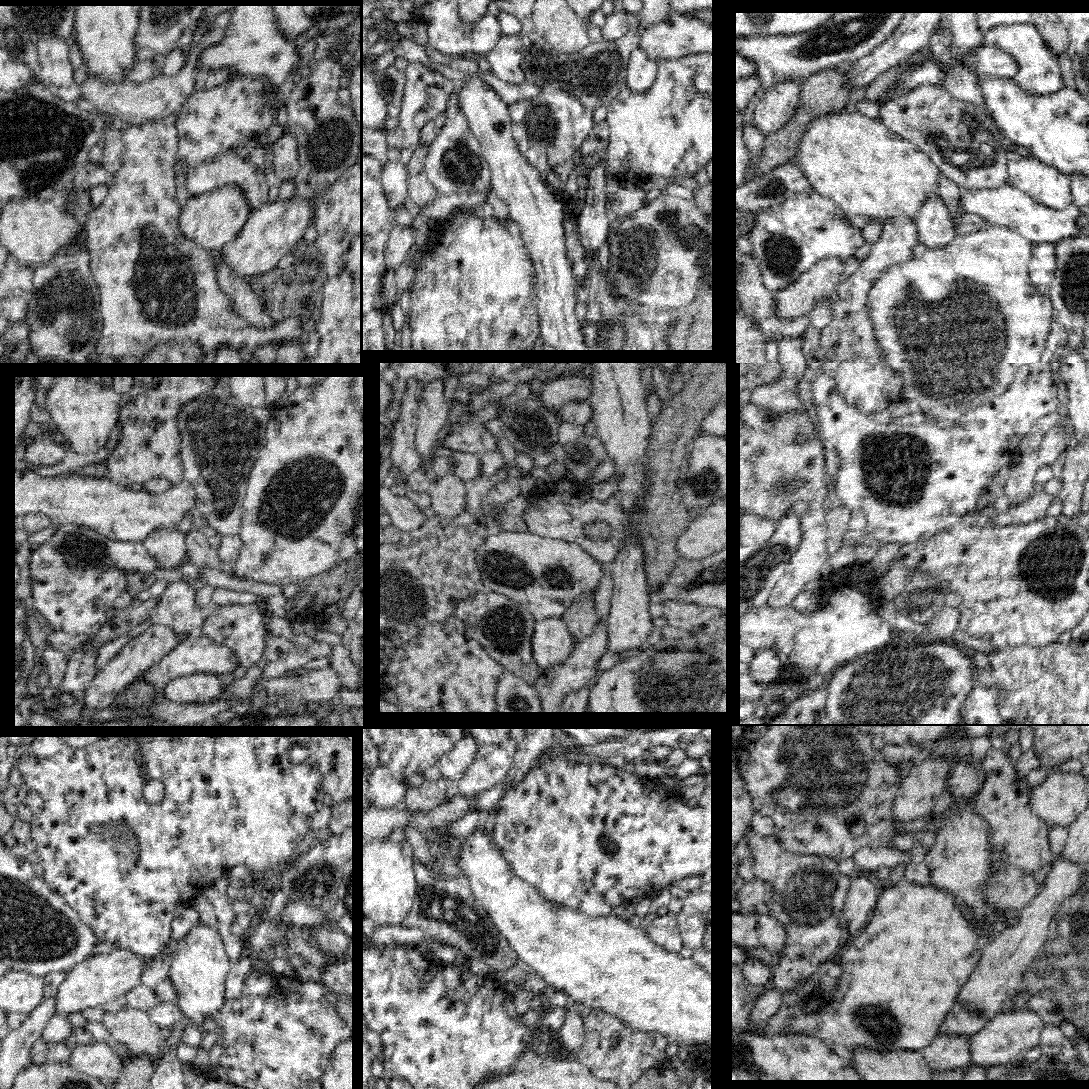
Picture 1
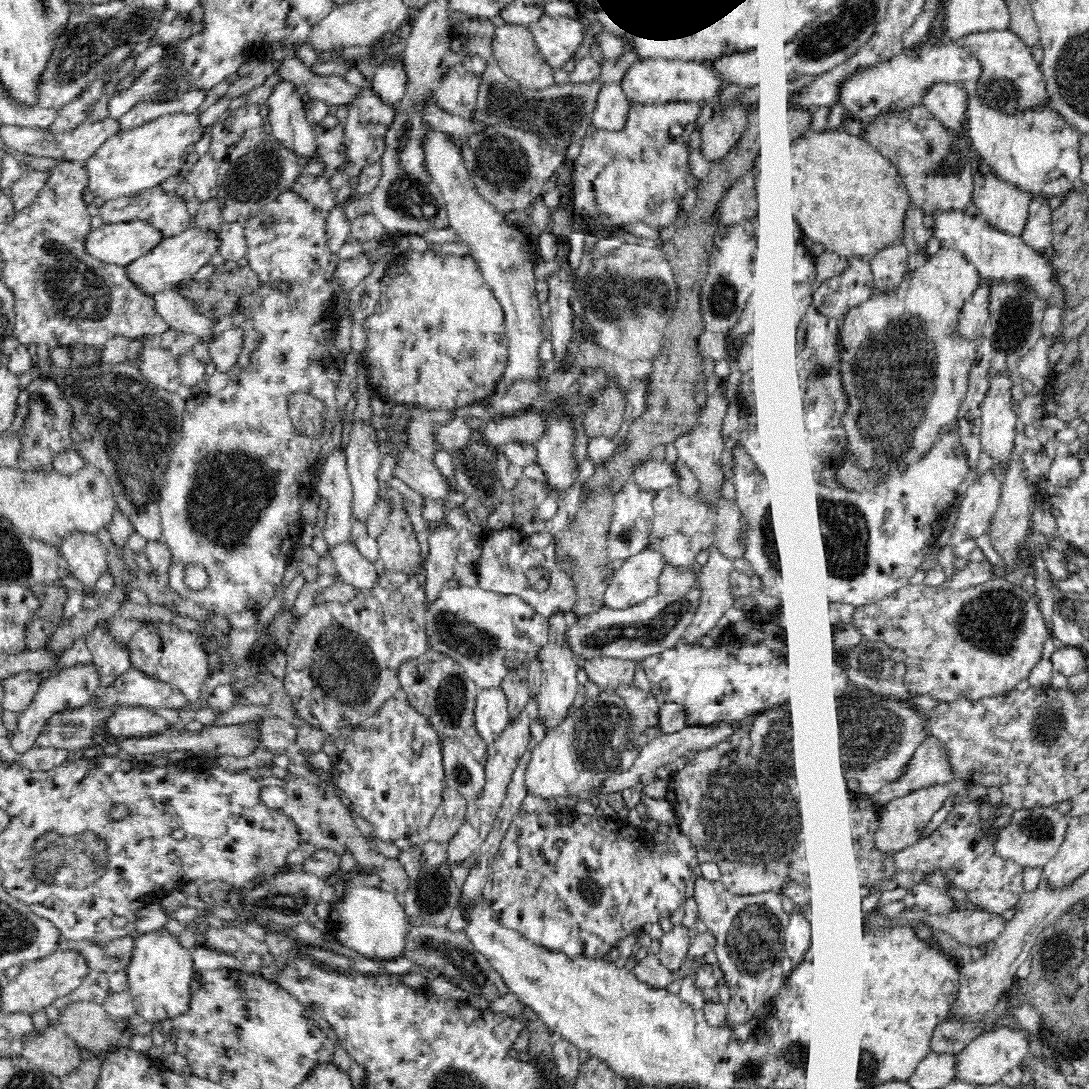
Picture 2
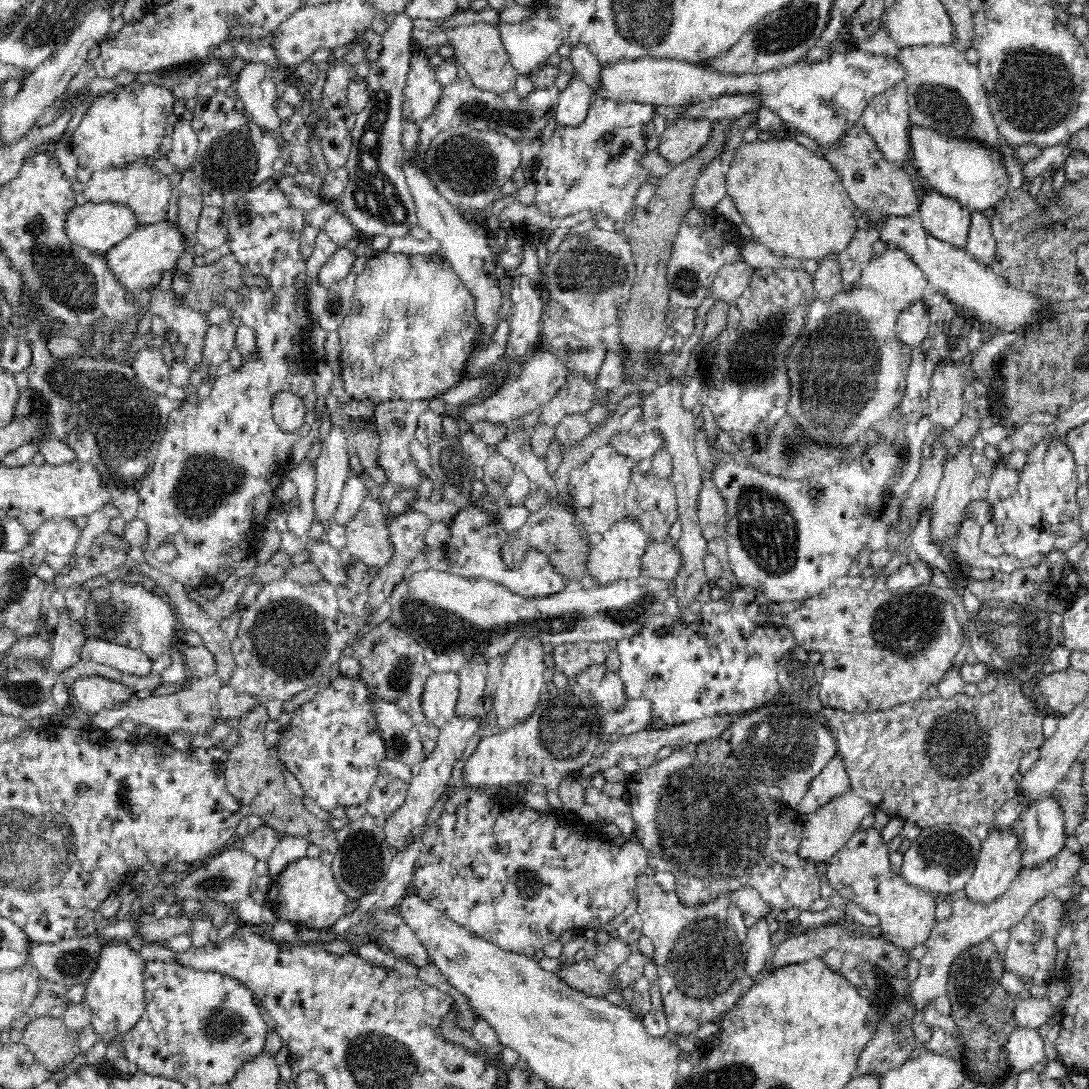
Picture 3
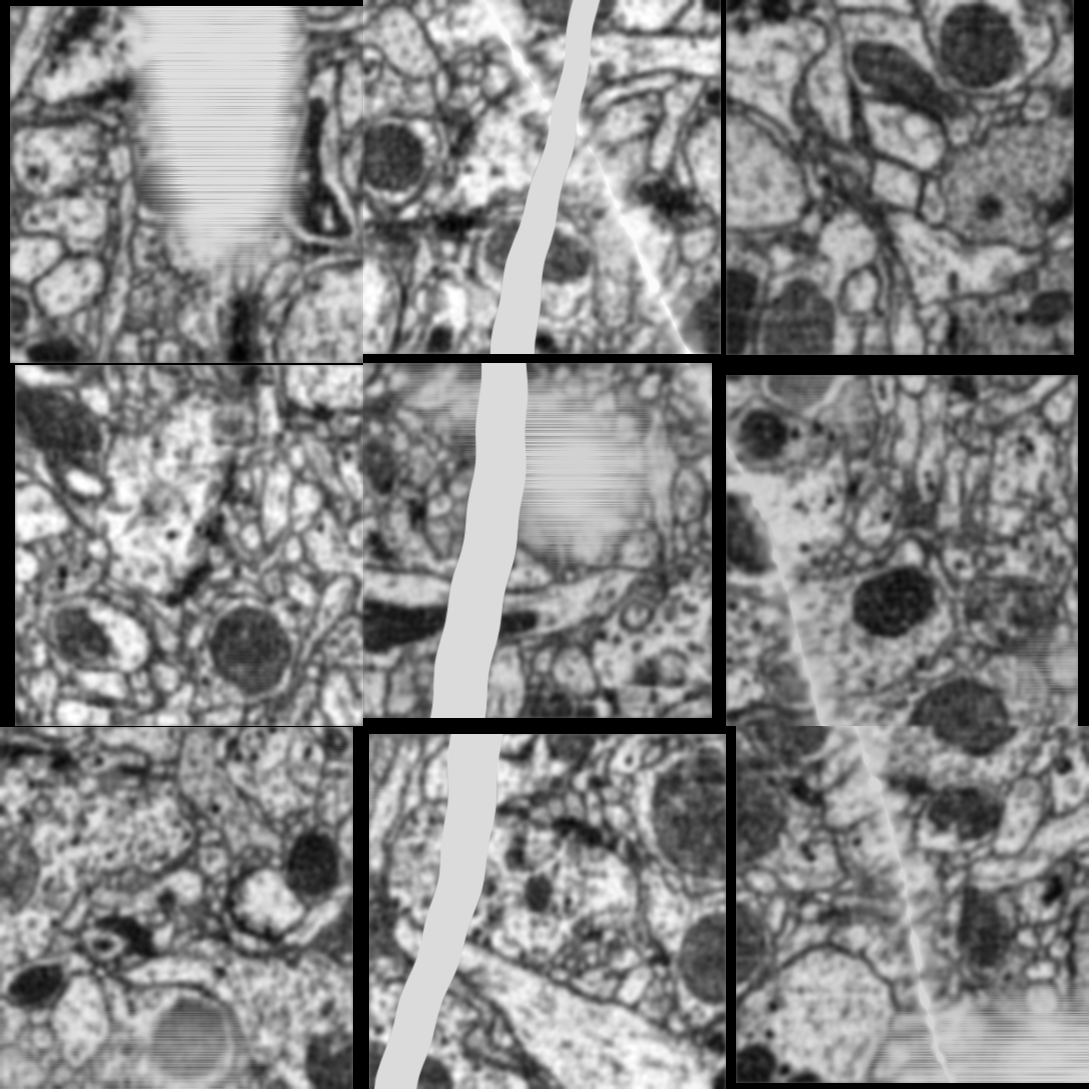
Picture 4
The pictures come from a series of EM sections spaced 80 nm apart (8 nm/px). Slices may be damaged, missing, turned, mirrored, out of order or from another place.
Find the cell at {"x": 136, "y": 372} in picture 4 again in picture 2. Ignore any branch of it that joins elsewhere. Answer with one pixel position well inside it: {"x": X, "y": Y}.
{"x": 180, "y": 311}

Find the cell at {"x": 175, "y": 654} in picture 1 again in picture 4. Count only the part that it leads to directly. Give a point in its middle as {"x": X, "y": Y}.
{"x": 107, "y": 685}

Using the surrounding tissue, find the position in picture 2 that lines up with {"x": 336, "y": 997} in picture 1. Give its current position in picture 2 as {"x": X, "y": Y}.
{"x": 312, "y": 1008}

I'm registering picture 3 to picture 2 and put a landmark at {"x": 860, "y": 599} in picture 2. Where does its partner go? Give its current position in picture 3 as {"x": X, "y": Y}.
{"x": 784, "y": 596}

